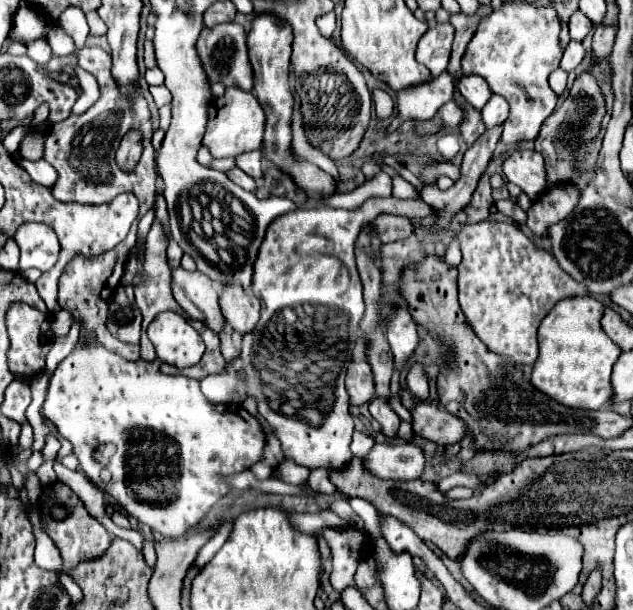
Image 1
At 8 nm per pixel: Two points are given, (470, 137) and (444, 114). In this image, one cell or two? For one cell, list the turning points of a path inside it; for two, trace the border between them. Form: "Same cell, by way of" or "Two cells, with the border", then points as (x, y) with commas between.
Two cells, with the border (454, 99), (464, 108), (464, 120), (460, 123), (460, 128), (458, 129), (458, 132)

